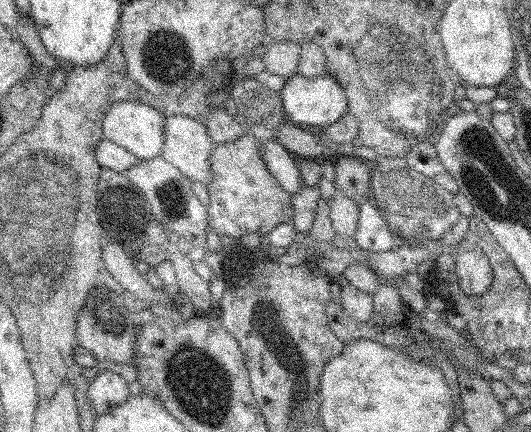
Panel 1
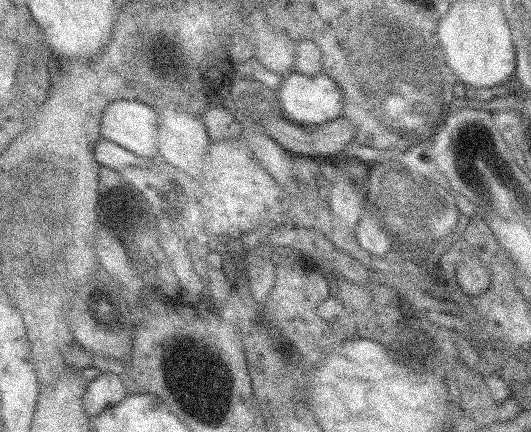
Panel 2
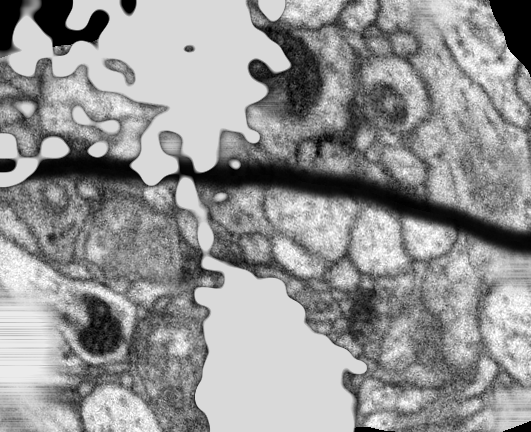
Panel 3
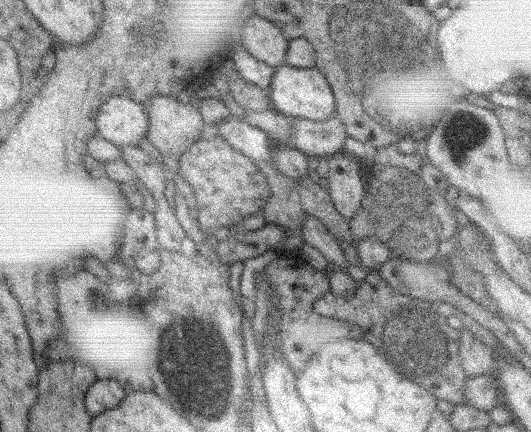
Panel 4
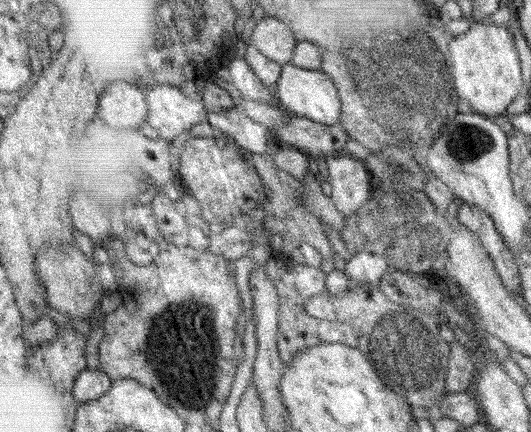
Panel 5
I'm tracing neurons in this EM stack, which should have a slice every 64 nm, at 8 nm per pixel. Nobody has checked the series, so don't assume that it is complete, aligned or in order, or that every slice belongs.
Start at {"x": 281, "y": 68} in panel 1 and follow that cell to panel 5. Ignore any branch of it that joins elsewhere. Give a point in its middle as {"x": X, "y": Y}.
{"x": 276, "y": 37}

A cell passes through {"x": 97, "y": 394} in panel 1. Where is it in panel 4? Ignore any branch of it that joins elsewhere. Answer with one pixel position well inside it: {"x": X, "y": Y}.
{"x": 108, "y": 394}

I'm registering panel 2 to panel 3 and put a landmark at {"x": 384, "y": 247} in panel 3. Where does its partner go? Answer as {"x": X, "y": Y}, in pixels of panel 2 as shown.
{"x": 172, "y": 129}

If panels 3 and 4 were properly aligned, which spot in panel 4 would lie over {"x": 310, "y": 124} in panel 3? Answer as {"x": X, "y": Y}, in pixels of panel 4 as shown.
{"x": 181, "y": 317}

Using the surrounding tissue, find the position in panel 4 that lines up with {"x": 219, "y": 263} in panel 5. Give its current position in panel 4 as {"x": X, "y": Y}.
{"x": 222, "y": 266}

